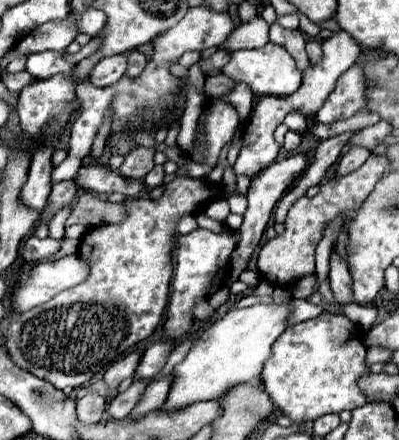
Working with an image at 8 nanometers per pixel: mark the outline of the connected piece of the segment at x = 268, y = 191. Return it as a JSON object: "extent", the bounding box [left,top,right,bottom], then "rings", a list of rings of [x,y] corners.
{"extent":[235,155,307,259],"rings":[[[293,155],[293,157],[287,157],[287,159],[281,159],[281,161],[271,163],[269,167],[265,167],[263,171],[259,171],[259,173],[251,179],[251,185],[249,185],[249,191],[247,191],[249,207],[247,207],[247,211],[245,211],[245,215],[243,215],[245,221],[243,221],[241,229],[239,229],[239,233],[241,233],[241,243],[239,243],[237,251],[235,251],[235,255],[245,257],[245,259],[251,257],[253,249],[259,245],[261,235],[263,235],[263,231],[265,231],[269,219],[271,219],[271,211],[273,211],[275,203],[277,203],[277,201],[281,199],[281,195],[295,183],[295,179],[305,171],[305,167],[307,167],[305,155]]]}

